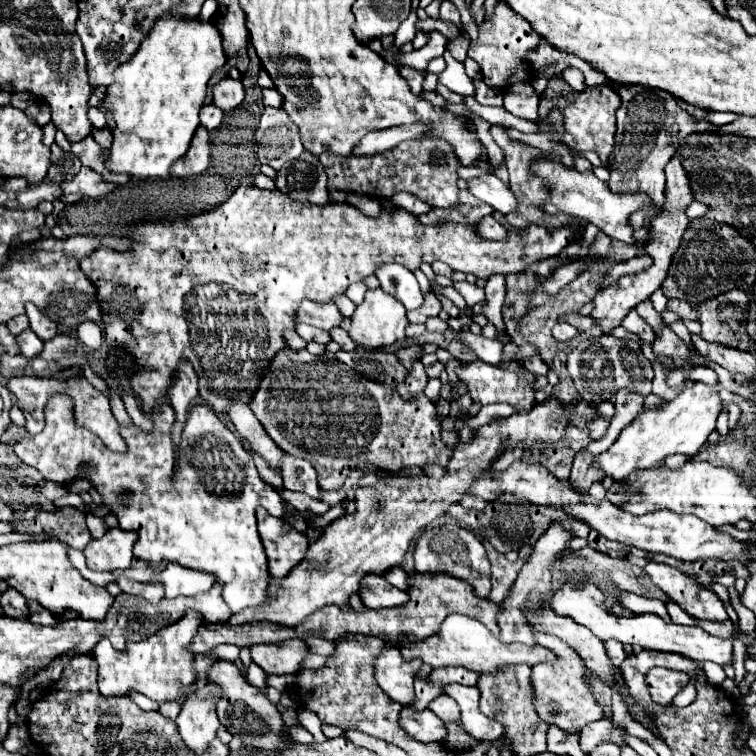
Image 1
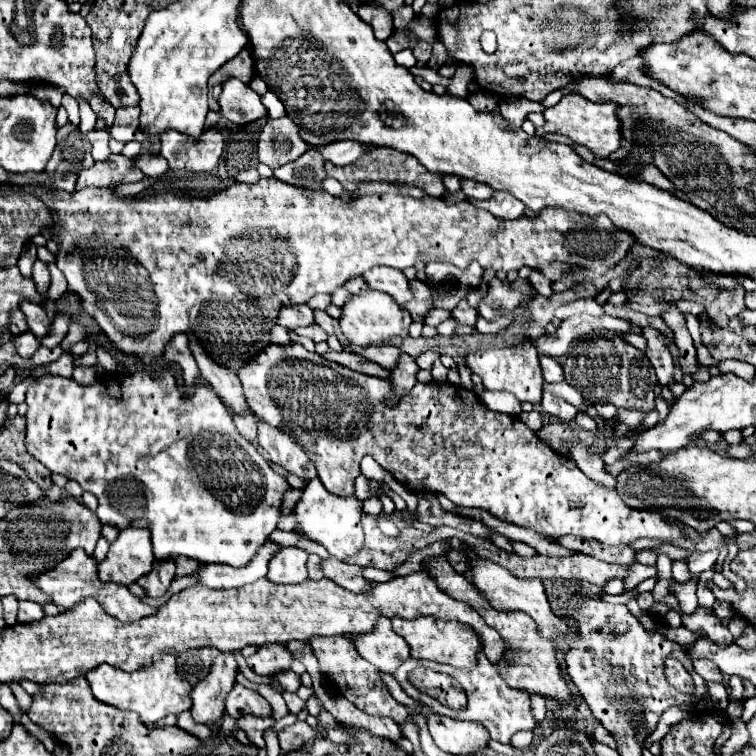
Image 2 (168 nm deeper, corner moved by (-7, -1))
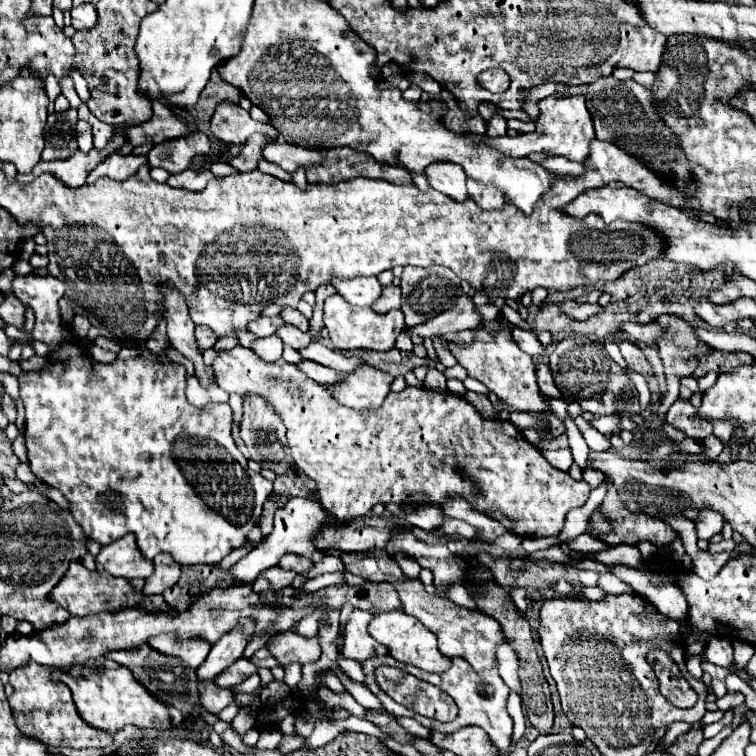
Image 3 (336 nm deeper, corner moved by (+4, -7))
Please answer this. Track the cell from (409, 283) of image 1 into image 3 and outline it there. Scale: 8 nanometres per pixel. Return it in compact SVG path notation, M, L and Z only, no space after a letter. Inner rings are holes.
M358 275L354 279L332 277L330 283L348 303L360 307L370 307L382 293L382 285L378 283L376 277L364 277L364 275Z

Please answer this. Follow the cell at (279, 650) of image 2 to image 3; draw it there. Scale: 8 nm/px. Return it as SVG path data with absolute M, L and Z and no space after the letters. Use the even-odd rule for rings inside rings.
M242 657L242 659L238 659L234 665L230 665L224 673L216 675L216 677L214 677L214 683L220 685L220 687L232 689L232 687L240 685L244 679L248 679L252 673L256 673L256 667L254 667L246 657Z

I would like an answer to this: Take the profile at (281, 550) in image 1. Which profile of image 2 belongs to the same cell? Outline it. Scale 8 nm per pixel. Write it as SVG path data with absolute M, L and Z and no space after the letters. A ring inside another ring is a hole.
M279 545L271 557L267 579L273 583L303 583L307 579L307 551Z

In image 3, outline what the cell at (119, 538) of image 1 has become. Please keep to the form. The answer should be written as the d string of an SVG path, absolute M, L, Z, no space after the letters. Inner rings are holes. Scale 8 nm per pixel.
M132 533L102 547L102 551L96 557L98 571L108 571L116 577L126 577L126 579L150 577L152 567L154 567L152 561L142 557L136 545L136 537Z

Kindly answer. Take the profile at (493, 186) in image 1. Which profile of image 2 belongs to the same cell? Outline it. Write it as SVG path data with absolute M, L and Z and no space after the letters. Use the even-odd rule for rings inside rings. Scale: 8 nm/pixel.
M463 179L461 189L469 199L491 199L495 193L491 187L487 187L487 183L479 183L473 179Z

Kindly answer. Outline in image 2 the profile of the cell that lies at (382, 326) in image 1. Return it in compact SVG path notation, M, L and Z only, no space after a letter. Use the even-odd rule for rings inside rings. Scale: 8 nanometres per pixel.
M365 291L361 295L353 295L347 305L343 307L343 317L341 317L341 331L345 337L361 347L369 345L381 345L389 343L393 337L407 337L409 335L409 325L411 325L411 315L401 309L391 295L383 295L383 291Z

